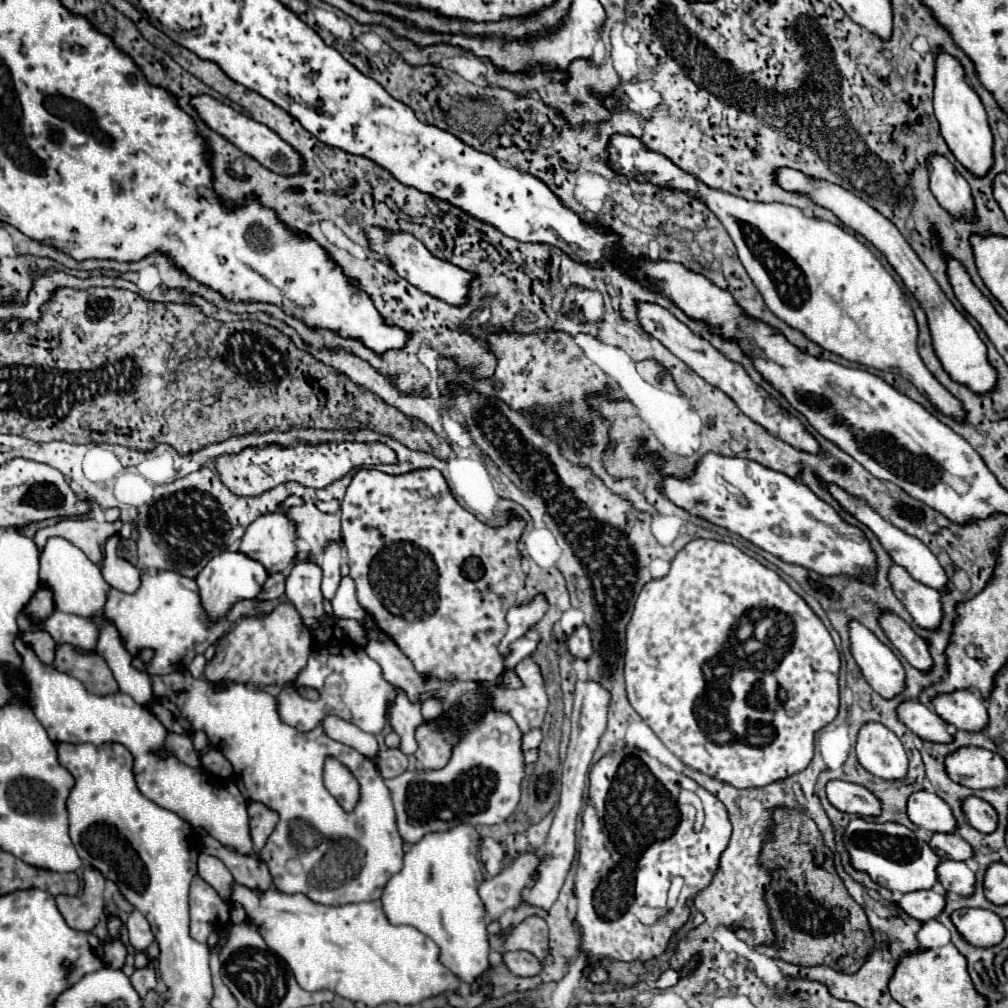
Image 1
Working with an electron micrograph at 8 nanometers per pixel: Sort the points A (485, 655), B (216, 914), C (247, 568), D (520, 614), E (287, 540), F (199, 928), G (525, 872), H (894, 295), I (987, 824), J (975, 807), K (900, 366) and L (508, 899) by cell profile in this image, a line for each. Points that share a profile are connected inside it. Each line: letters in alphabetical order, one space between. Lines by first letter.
A
B F
C
D
E
G L
H K
I J

